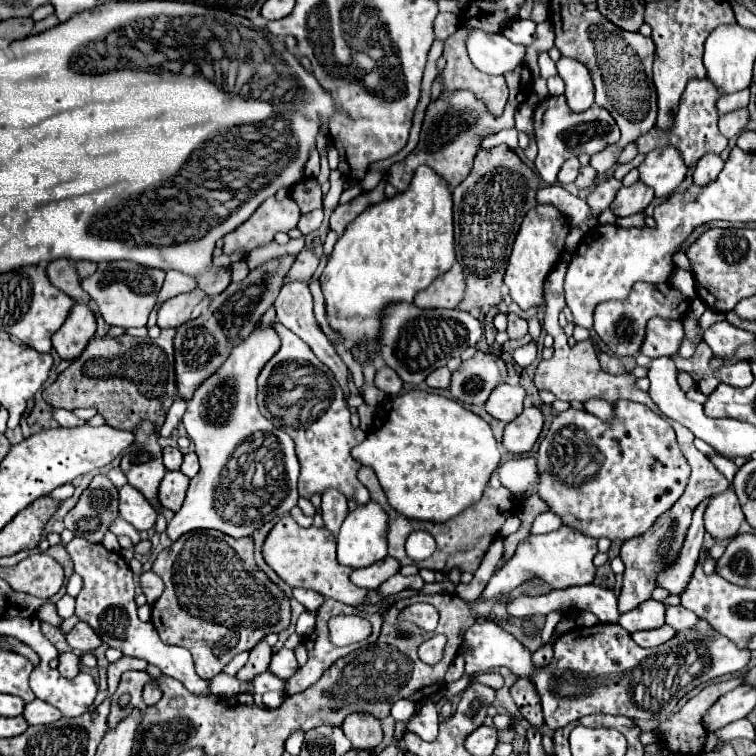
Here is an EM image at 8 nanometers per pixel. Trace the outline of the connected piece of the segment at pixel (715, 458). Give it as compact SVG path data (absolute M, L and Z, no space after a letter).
M711 455L709 459L715 463L715 467L717 467L729 481L733 481L733 477L735 477L735 473L737 473L737 467L735 467L733 461L727 461L727 459L721 457L721 455Z

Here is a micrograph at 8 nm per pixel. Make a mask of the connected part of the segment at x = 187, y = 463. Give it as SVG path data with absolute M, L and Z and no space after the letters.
M187 453L185 459L183 459L183 465L181 465L181 471L187 475L187 477L195 477L197 471L199 471L199 461L197 461L197 455L195 453Z

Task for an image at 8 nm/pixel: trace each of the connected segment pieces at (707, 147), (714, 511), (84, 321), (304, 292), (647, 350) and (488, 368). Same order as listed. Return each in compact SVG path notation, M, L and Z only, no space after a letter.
M691 79L681 95L679 109L673 115L673 127L663 131L663 129L651 129L649 133L641 135L635 145L639 153L649 153L657 147L665 145L675 145L683 151L683 161L687 165L695 165L701 155L705 153L721 153L727 147L727 137L723 137L717 129L717 101L719 101L719 91L715 91L715 85L711 85L711 79Z
M731 487L709 499L705 509L705 531L711 537L731 539L737 535L743 521L745 521L745 515Z
M77 303L69 311L61 329L53 335L53 349L59 353L61 359L73 361L83 353L93 335L95 335L95 315L87 305Z
M291 281L291 283L287 283L281 289L281 293L279 293L279 297L277 297L273 307L277 311L277 321L281 325L285 325L287 329L291 329L295 335L299 335L311 347L311 351L335 373L335 379L339 381L339 385L343 387L345 397L347 397L349 395L349 391L347 391L347 375L349 375L349 371L347 371L347 365L337 355L335 347L329 343L329 339L321 331L321 327L319 327L319 323L317 323L317 319L313 315L313 297L311 297L311 291L309 291L309 283L305 283L305 281Z
M653 317L647 323L647 337L641 347L641 353L655 359L655 357L671 357L679 351L683 343L683 325L681 321L671 321L663 317Z
M477 351L451 377L451 395L465 405L483 405L489 393L507 381L507 365L495 353Z

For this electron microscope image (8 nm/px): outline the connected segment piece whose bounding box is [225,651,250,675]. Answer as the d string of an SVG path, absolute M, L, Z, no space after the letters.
M248 651L241 653L239 657L235 657L227 667L225 667L225 673L227 675L237 675L237 671L247 663L247 659L249 659L250 653Z

